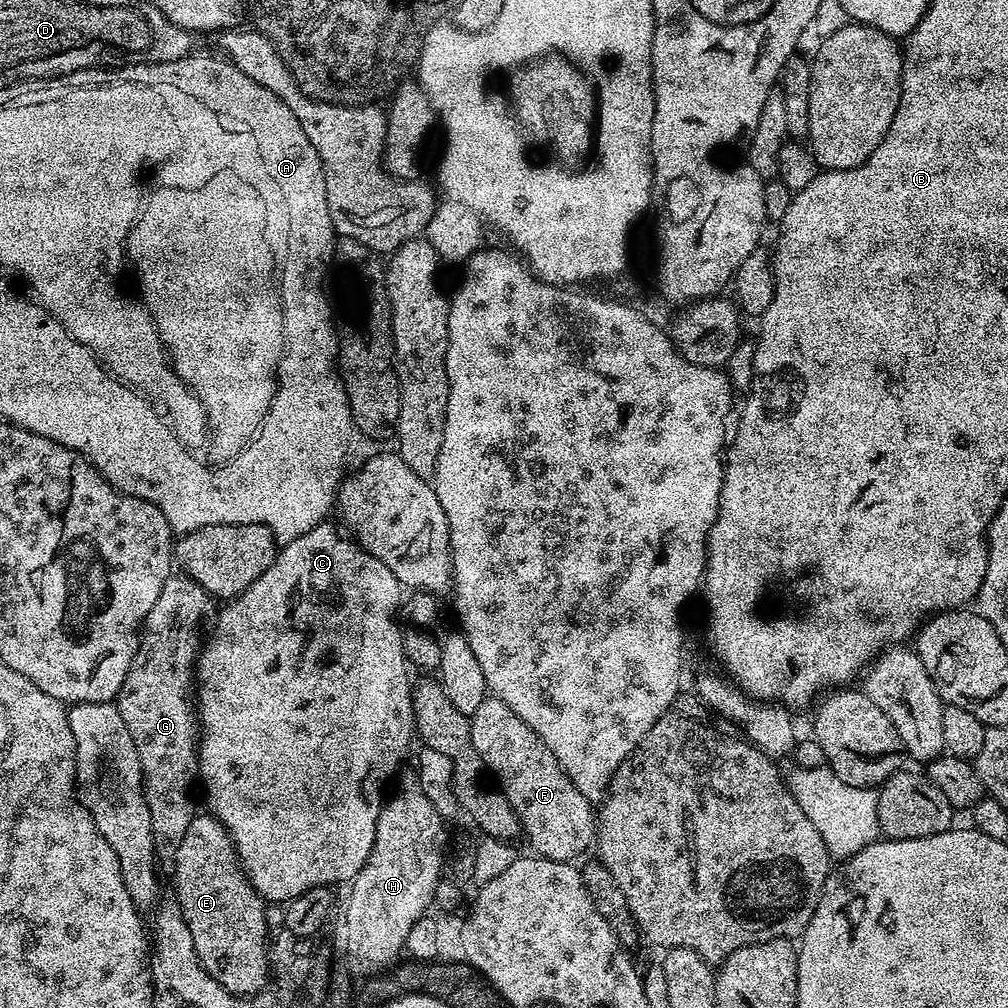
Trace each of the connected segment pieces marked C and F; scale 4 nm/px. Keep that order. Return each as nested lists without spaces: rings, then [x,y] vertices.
[[[319,524],[310,530],[310,534],[302,534],[302,538],[294,538],[294,542],[283,545],[277,551],[270,570],[221,607],[224,609],[216,620],[212,637],[203,641],[194,673],[198,681],[198,776],[202,784],[204,780],[204,796],[212,807],[209,808],[211,815],[221,820],[228,829],[236,854],[240,857],[240,866],[249,882],[257,894],[268,902],[287,902],[311,888],[347,885],[362,870],[362,866],[366,866],[374,846],[380,811],[384,809],[384,783],[393,779],[416,736],[413,681],[408,680],[410,665],[402,646],[402,625],[398,619],[402,586],[392,571],[378,562],[378,558],[371,556],[347,535],[339,536],[330,524]]]
[[[489,694],[470,717],[470,738],[487,775],[503,792],[510,806],[514,806],[523,839],[528,839],[533,848],[531,851],[537,857],[572,862],[576,860],[575,856],[593,847],[598,823],[593,801],[587,800],[582,790],[570,782],[554,754],[550,754],[546,742],[542,742],[542,738],[506,706],[506,702]]]

